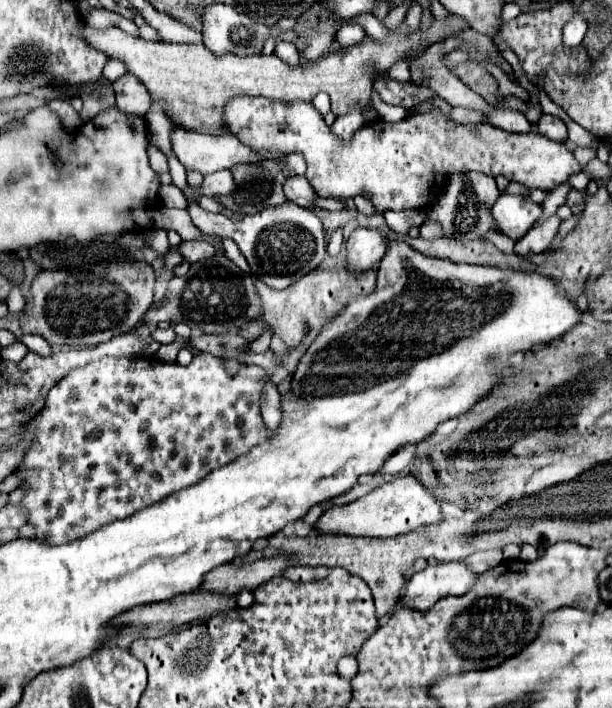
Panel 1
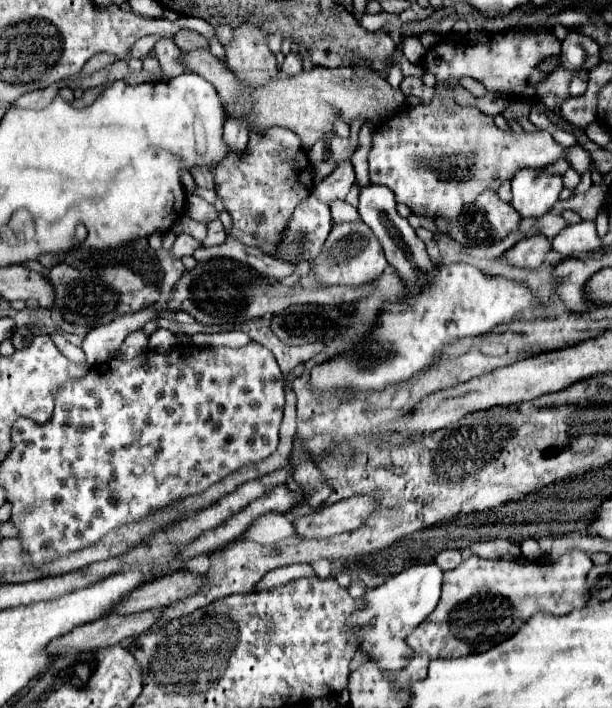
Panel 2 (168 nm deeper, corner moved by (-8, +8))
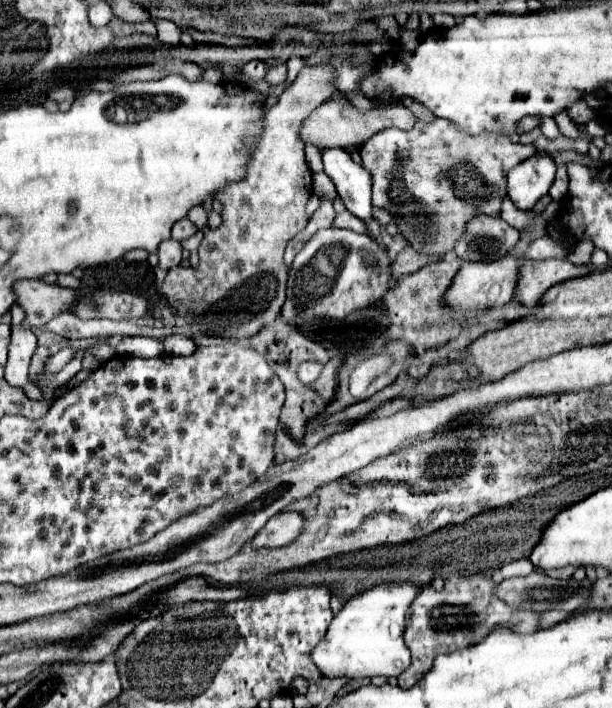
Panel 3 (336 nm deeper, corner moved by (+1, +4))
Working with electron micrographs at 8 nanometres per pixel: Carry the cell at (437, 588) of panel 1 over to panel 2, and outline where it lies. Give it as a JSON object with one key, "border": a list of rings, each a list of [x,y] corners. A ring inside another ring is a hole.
{"border":[[[437,563],[411,565],[399,575],[391,575],[379,587],[369,589],[365,593],[365,607],[347,619],[349,637],[353,637],[359,645],[359,651],[369,659],[375,659],[379,667],[387,671],[403,669],[411,657],[411,647],[405,643],[405,637],[437,607],[441,583],[443,571],[437,567]]]}

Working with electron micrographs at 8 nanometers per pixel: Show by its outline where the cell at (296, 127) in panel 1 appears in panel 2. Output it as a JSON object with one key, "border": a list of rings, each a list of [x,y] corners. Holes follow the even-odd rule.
{"border":[[[435,97],[431,105],[405,107],[381,123],[381,127],[373,133],[373,145],[369,151],[369,175],[371,183],[387,185],[395,193],[397,203],[405,203],[411,209],[411,213],[437,221],[439,217],[457,219],[463,207],[475,203],[477,195],[481,195],[487,189],[497,191],[499,185],[507,179],[513,179],[513,175],[519,169],[547,167],[555,163],[559,157],[565,157],[565,147],[553,141],[553,137],[547,131],[541,129],[535,133],[505,131],[495,125],[493,117],[483,115],[479,109],[473,107],[445,109],[441,99]]]}

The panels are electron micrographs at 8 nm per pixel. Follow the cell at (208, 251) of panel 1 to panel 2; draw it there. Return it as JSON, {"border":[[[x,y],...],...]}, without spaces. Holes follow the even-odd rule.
{"border":[[[177,235],[175,243],[173,243],[173,247],[171,247],[171,255],[177,257],[177,259],[181,259],[181,257],[185,257],[185,255],[193,255],[193,251],[195,251],[197,247],[201,247],[201,243],[199,243],[197,239],[193,239],[191,235]]]}

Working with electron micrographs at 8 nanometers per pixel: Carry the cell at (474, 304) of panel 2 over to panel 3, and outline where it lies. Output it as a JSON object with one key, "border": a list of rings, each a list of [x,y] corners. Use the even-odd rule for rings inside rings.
{"border":[[[324,149],[324,173],[334,181],[338,197],[344,201],[346,209],[364,221],[368,235],[378,241],[384,227],[372,215],[372,177],[370,173],[356,165],[346,149]]]}

